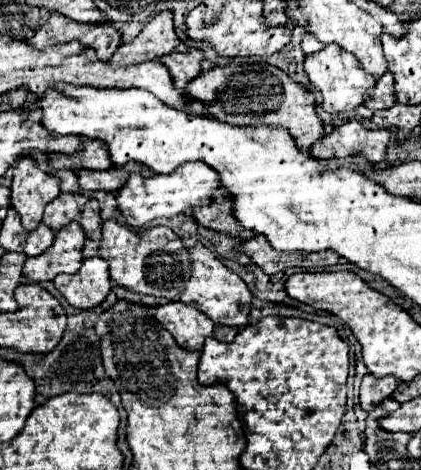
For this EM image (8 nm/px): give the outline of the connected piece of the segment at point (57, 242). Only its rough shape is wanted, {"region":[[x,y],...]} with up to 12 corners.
{"region":[[72,221],[56,231],[46,253],[28,257],[24,275],[36,283],[76,273],[86,235]]}

